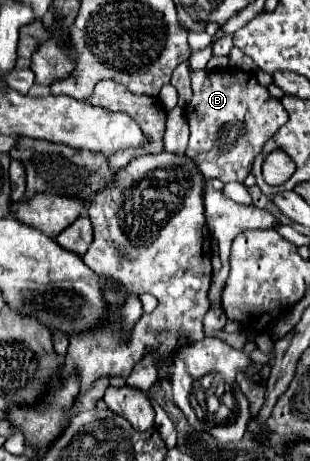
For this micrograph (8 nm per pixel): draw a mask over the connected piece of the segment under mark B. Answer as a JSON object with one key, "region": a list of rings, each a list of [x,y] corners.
{"region":[[[242,69],[222,71],[190,71],[194,97],[186,107],[190,125],[190,141],[186,155],[198,163],[206,179],[220,179],[222,183],[244,183],[252,169],[254,157],[262,151],[264,143],[288,121],[282,103],[262,87],[252,73]]]}

